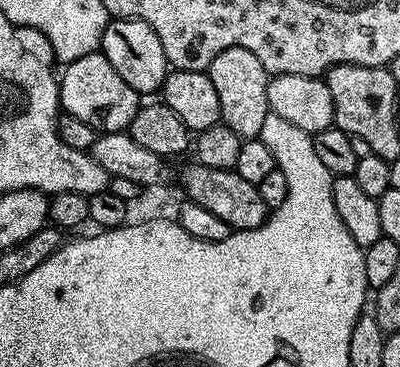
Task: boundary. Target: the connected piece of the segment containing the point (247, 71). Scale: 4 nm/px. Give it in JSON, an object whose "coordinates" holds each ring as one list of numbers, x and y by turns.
{"coordinates":[[233,46,224,48,216,60,208,67,212,85,216,88,216,96,220,96,221,125,232,128,243,138,257,138,260,128,264,128,264,120,270,115,268,104,268,84,271,75,266,73,264,64,248,52,248,48]]}

